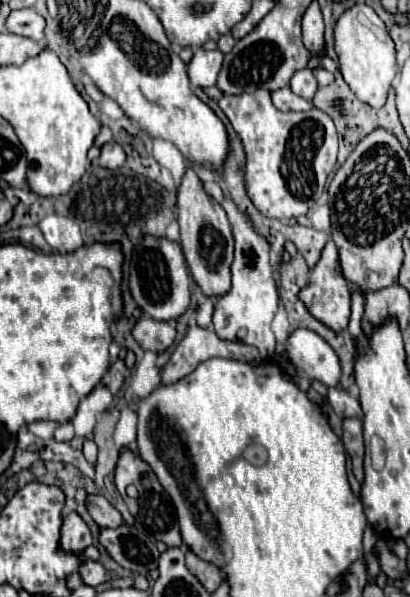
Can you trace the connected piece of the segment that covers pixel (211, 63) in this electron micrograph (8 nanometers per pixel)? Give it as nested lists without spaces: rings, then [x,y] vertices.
[[[194,49],[194,57],[188,63],[188,77],[194,87],[214,87],[218,73],[222,69],[224,55],[220,51],[206,51]]]

